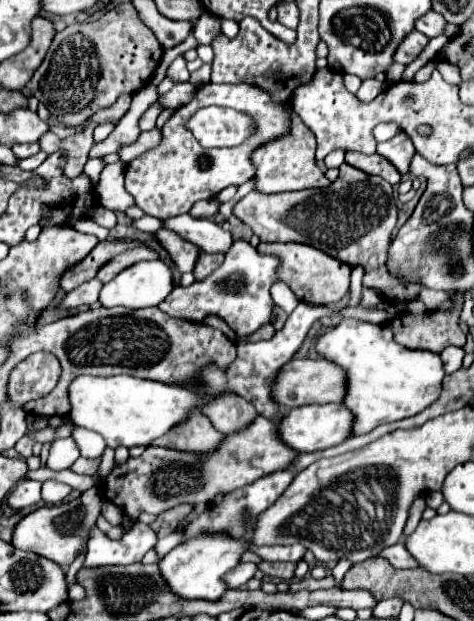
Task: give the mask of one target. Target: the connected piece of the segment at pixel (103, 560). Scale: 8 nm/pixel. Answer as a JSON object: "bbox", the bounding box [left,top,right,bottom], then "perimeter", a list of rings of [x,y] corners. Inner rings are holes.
{"bbox":[84,523,156,567],"perimeter":[[[134,523],[120,541],[112,541],[98,527],[92,527],[88,533],[88,555],[84,567],[138,563],[150,549],[156,547],[156,541],[156,531],[144,523]]]}

